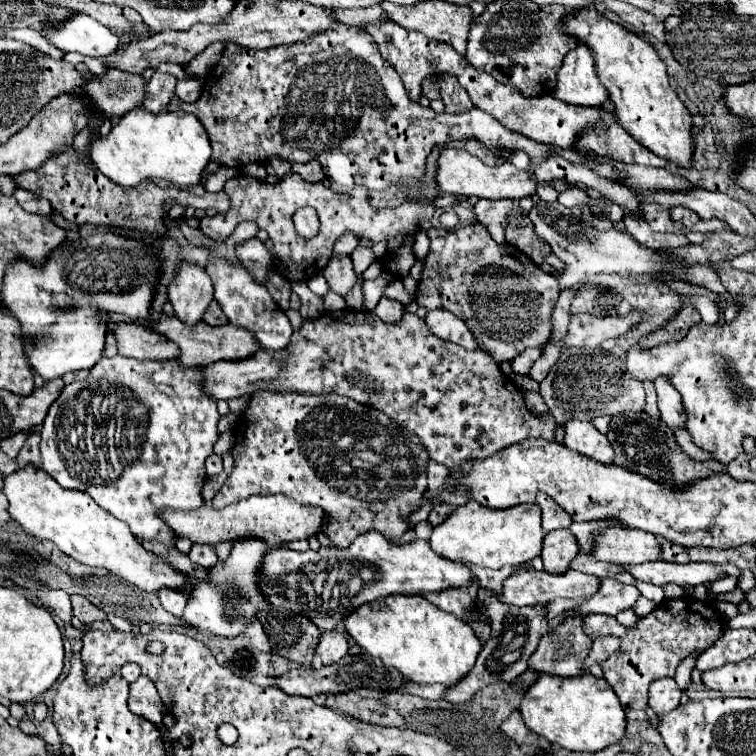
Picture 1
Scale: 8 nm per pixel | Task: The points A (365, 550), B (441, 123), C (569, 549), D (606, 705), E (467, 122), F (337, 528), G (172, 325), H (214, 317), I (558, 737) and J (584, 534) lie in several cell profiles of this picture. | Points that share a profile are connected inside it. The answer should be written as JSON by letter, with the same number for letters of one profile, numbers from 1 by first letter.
{"A":1,"B":2,"C":3,"D":4,"E":2,"F":5,"G":6,"H":7,"I":4,"J":8}

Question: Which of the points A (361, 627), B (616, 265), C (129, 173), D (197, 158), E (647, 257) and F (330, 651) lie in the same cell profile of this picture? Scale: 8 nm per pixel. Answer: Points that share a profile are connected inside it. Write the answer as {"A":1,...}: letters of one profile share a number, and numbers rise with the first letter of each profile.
{"A":1,"B":2,"C":3,"D":3,"E":2,"F":4}

